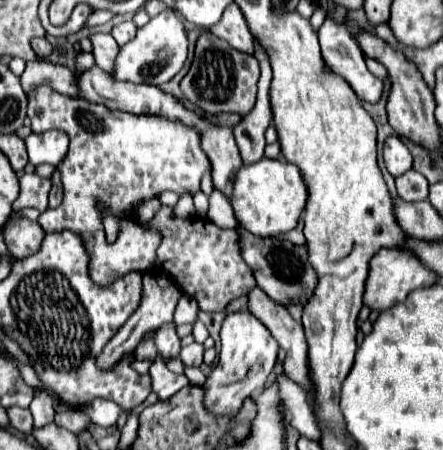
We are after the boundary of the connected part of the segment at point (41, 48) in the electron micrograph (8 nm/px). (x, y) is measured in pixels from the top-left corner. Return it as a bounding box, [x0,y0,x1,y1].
[30,38,52,58]

